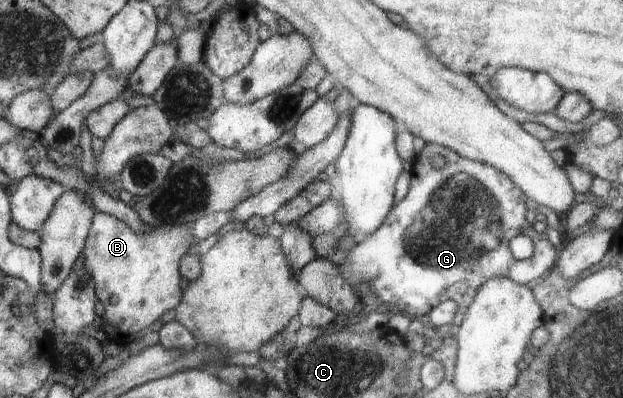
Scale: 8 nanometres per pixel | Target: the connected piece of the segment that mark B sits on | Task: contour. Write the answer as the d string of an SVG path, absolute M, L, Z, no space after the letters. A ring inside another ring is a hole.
M95 212L81 254L84 256L83 267L92 277L97 300L104 306L101 328L106 332L107 339L119 345L132 342L136 340L138 333L148 330L163 313L171 308L175 309L180 304L183 295L183 290L180 289L180 259L186 253L195 252L196 244L197 240L189 226L166 225L155 227L153 231L137 233L115 216Z

